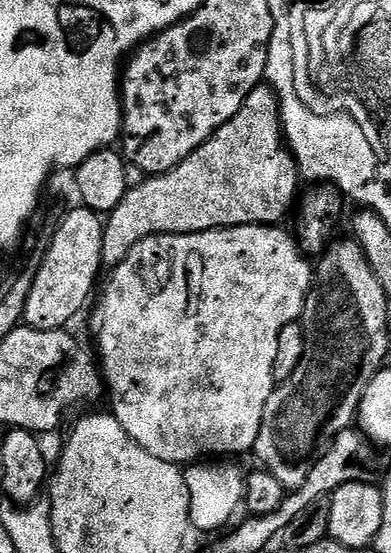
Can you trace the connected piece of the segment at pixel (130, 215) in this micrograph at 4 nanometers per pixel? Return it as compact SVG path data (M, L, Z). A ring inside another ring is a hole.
M261 83L254 91L250 91L250 95L246 95L246 103L242 103L242 107L238 107L238 115L234 115L234 119L230 119L222 127L218 127L218 131L214 136L206 139L206 143L202 143L202 147L198 147L198 151L194 151L186 159L182 159L182 163L178 163L178 167L174 167L165 173L149 176L144 179L141 185L133 184L129 188L128 194L122 199L122 203L118 203L118 207L114 207L114 211L107 214L104 221L104 234L102 235L102 259L104 260L104 265L115 267L118 263L122 263L122 259L126 259L129 251L138 243L142 243L142 239L153 237L159 233L190 235L191 233L201 233L211 229L229 229L235 225L280 225L283 222L283 217L288 213L288 208L291 205L293 208L297 204L298 191L296 193L296 188L299 185L302 185L302 178L299 169L296 167L296 159L282 140L280 102L276 100L276 92L272 90L272 86L267 83Z

